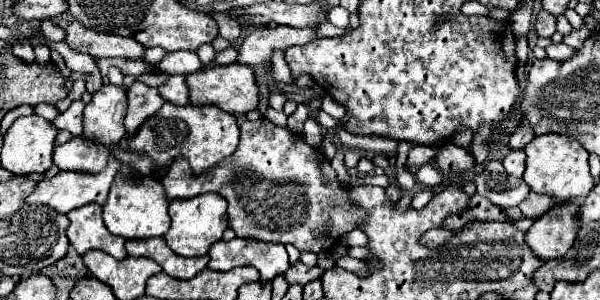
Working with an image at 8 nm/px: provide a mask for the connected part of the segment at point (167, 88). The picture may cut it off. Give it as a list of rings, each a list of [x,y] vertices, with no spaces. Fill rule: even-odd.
[[[169,75],[167,81],[157,87],[157,91],[169,103],[175,103],[175,105],[187,105],[189,103],[189,89],[185,85],[183,75]]]

